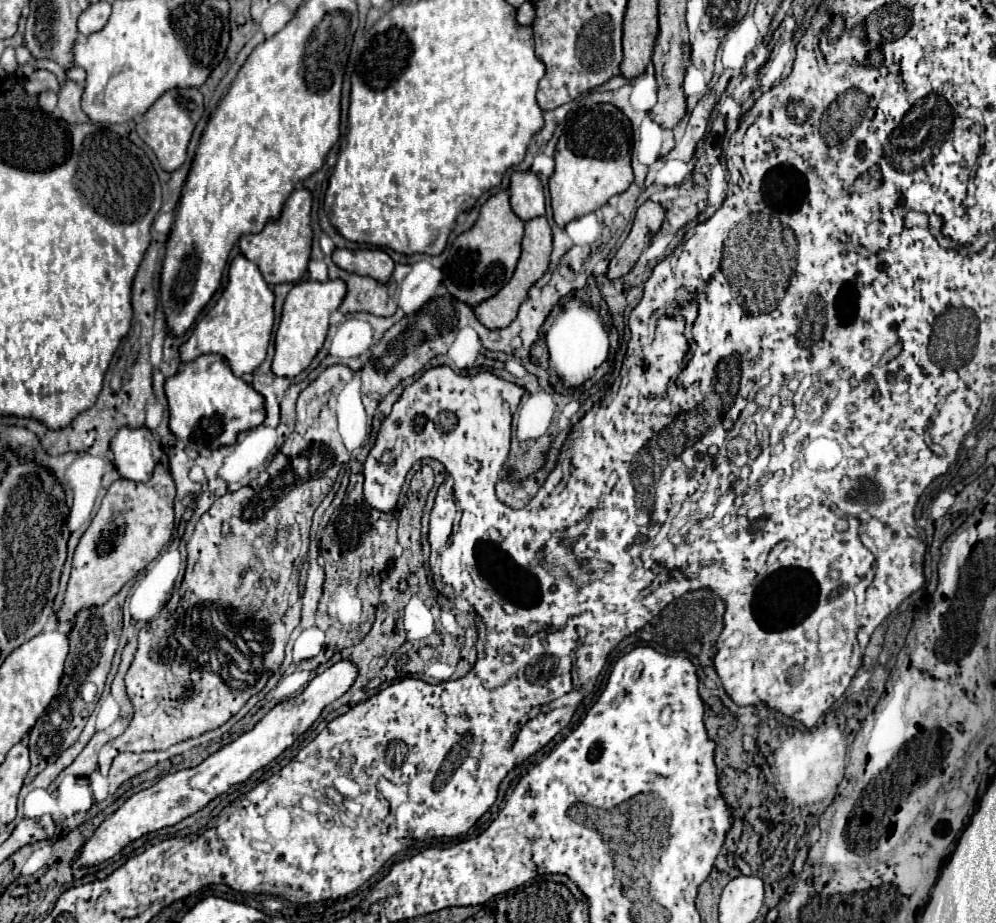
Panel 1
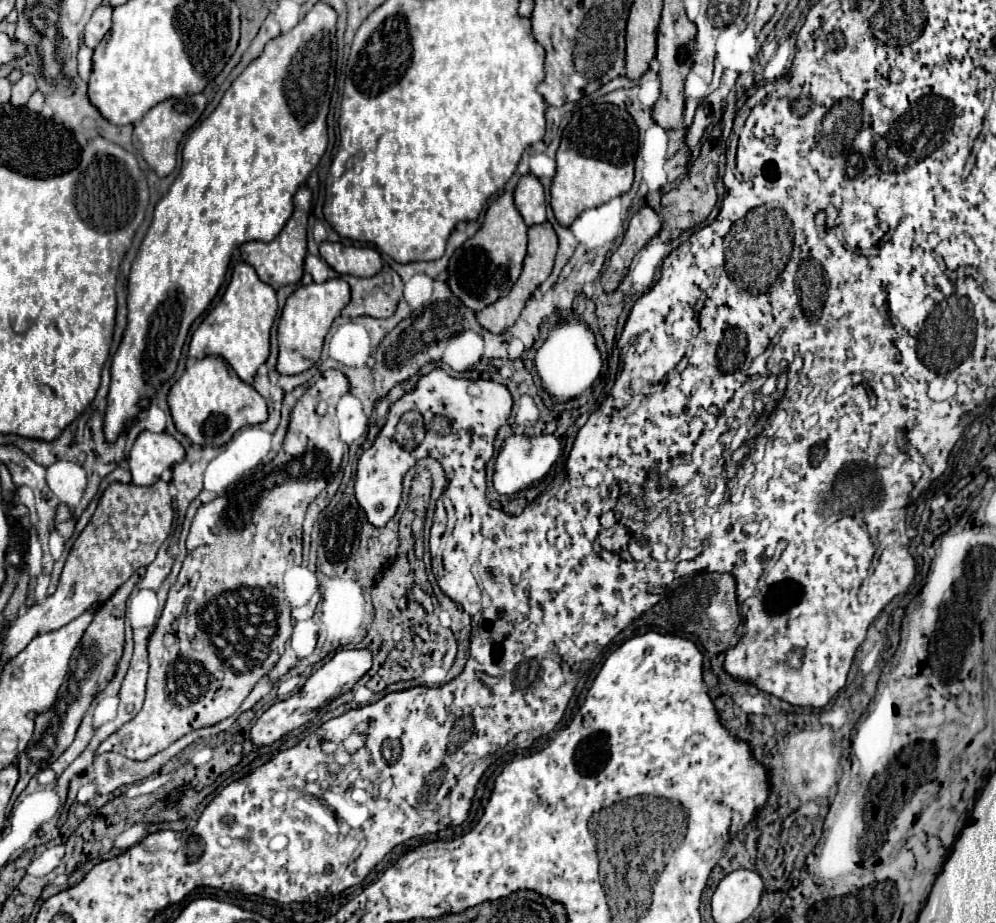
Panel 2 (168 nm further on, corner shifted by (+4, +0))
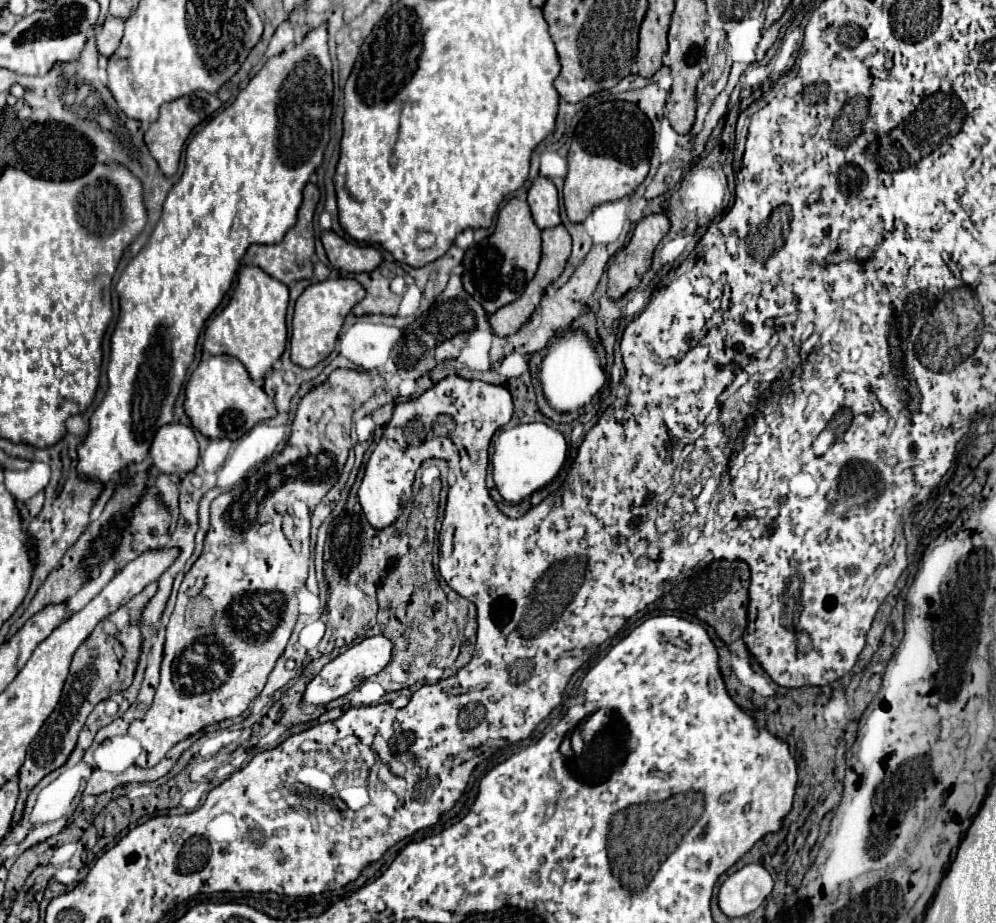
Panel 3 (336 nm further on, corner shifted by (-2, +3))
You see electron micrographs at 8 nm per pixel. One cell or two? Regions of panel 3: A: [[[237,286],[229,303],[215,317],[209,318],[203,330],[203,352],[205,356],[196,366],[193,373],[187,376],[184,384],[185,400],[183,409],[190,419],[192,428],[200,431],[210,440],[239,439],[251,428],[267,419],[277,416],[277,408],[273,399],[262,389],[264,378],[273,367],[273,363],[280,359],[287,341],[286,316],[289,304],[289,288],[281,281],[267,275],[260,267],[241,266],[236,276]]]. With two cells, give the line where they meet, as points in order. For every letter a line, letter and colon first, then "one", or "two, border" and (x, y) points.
A: two, border (205, 355), (224, 353), (234, 356), (244, 366), (248, 375), (260, 385)

